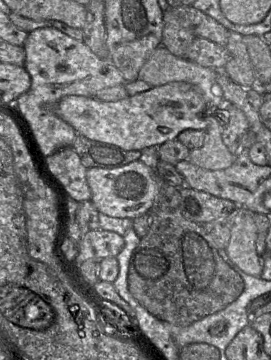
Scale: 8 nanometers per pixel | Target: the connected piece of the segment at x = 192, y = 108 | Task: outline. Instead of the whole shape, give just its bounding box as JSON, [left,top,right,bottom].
[56,81,206,151]

